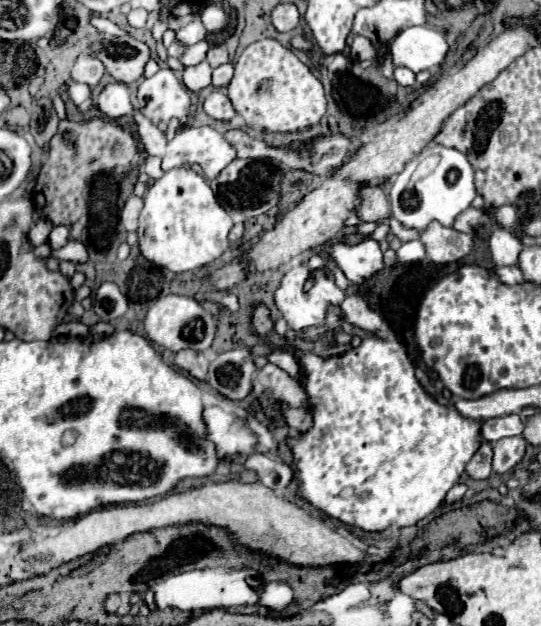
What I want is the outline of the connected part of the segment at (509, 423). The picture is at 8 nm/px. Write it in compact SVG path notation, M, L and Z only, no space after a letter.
M510 414L510 416L498 416L498 418L484 420L480 424L480 434L486 442L496 442L506 436L520 436L522 428L524 428L522 418L518 414Z

